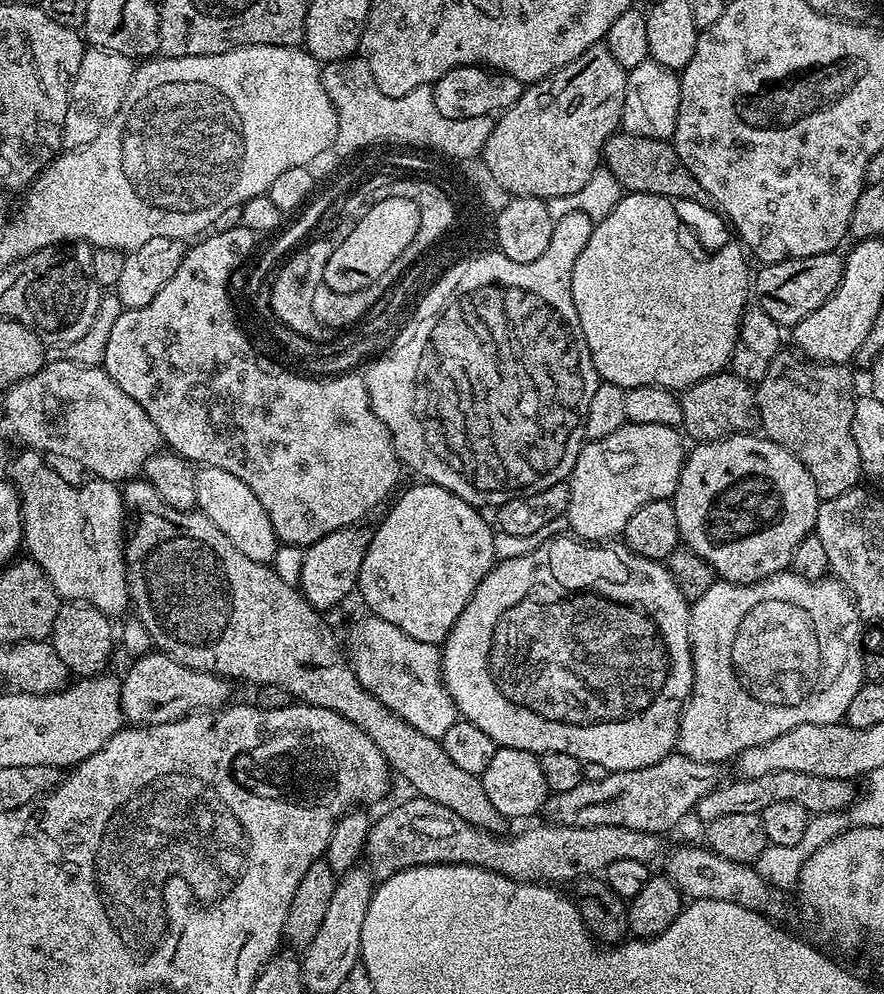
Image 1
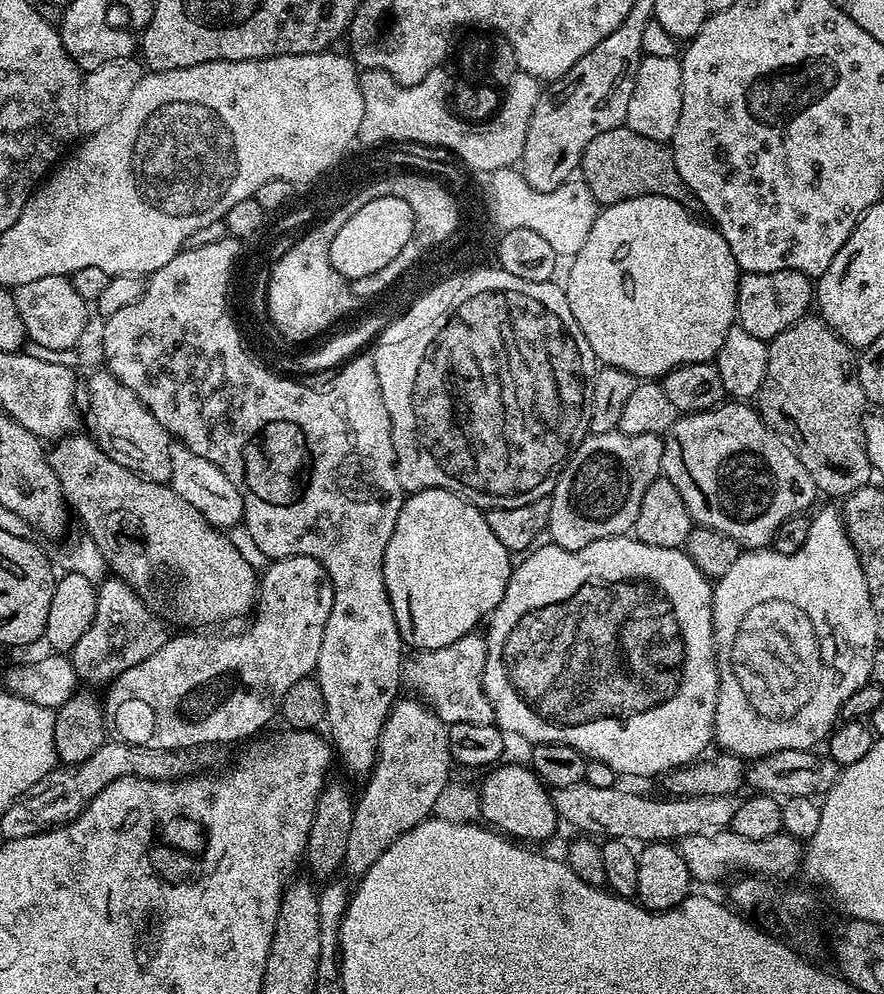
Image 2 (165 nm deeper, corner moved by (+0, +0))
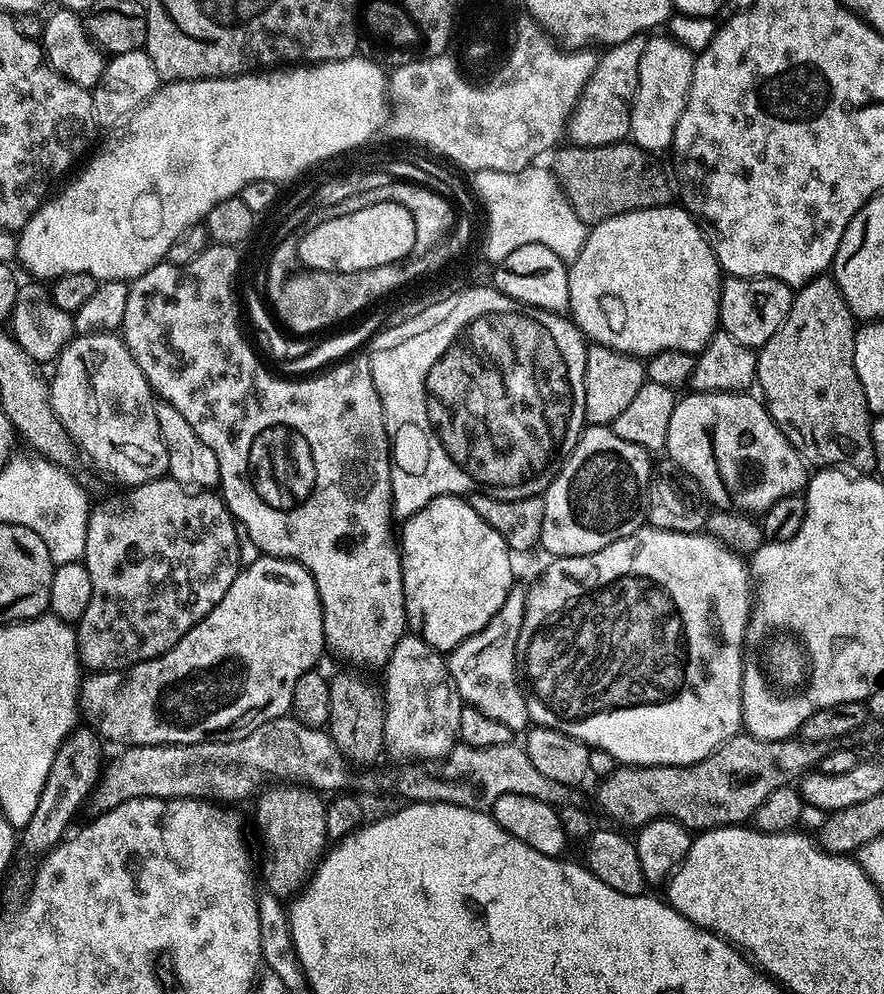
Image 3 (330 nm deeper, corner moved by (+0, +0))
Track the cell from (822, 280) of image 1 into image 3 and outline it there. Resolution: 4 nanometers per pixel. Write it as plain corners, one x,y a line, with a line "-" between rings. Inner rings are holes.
728,276
720,285
720,323
719,327
730,334
730,338
738,338
747,348
758,350
786,322
786,314
790,314
793,289
783,280
775,280
769,276

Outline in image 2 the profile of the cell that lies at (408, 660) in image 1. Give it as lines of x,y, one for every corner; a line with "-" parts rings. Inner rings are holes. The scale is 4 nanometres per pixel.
469,634
458,638
458,642
450,642
450,646
442,646
431,650
420,650
415,653
416,656
407,661
402,668
402,676
413,688
415,695
423,703
435,712
443,724
457,724
458,722
474,722
474,726
491,724
494,720
492,703
490,698
486,698
484,693
484,667
486,666
486,650
488,649
487,639
483,635

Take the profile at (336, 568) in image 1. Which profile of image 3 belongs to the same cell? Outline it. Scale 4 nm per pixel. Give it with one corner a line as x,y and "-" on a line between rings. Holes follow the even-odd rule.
261,555
259,560
241,567
239,574
234,578
230,590
222,594
222,602
206,614
185,636
170,650
166,650
153,660
147,660
141,664
135,664
133,668
126,668
122,672
97,672
83,677
79,685
78,708
89,725
94,726
105,741
113,740
116,746
135,746
138,744
197,744
203,740
224,738
233,730
243,734
262,726
262,722
270,722
279,716
289,715
294,694
294,682
302,678
302,674
313,671
317,667
316,659
320,651
325,651
324,642
324,607
320,604
320,595
316,589
314,578
300,564
293,560
281,560
279,556

